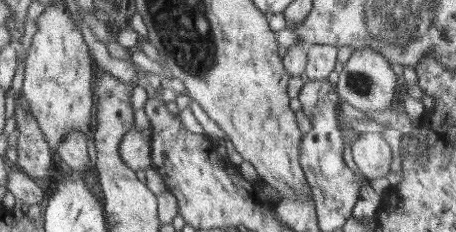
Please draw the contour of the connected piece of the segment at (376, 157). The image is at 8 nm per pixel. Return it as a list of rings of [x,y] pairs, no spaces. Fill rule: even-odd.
[[[363,131],[351,147],[353,161],[368,179],[390,173],[393,155],[389,142],[377,131]]]

